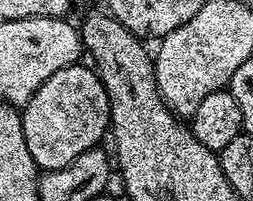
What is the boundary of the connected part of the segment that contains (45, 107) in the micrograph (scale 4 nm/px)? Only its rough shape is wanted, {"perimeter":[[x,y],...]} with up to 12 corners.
{"perimeter":[[67,66],[22,107],[26,148],[61,170],[110,126],[104,85]]}

